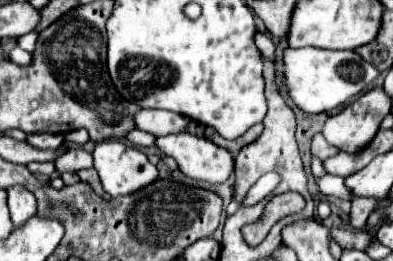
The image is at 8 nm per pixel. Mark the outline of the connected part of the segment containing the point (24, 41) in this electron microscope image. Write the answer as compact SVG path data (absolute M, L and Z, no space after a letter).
M28 32L24 36L20 36L16 42L22 50L28 50L28 52L34 52L36 50L36 40L38 40L38 32Z

